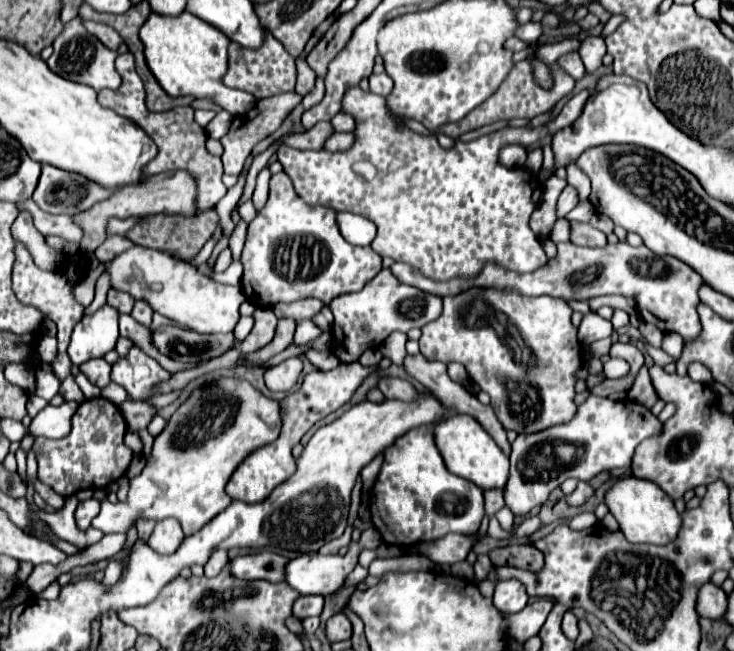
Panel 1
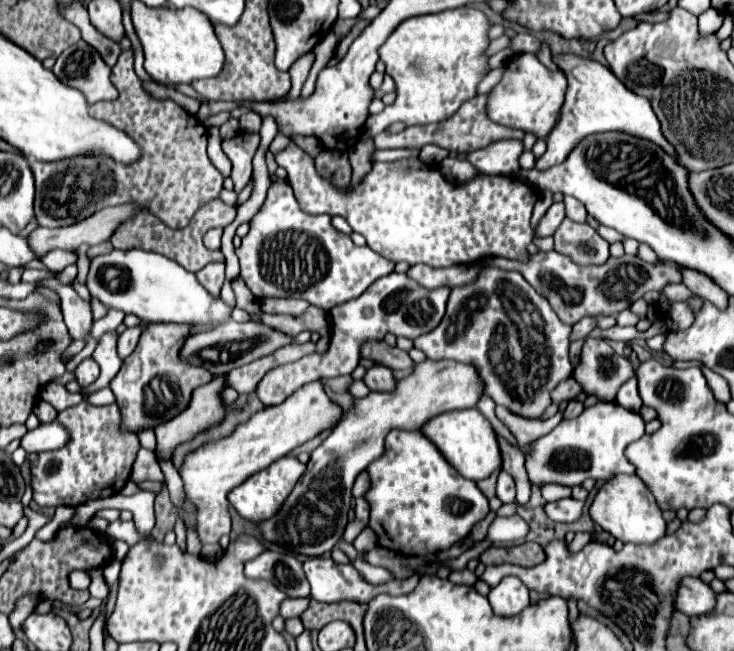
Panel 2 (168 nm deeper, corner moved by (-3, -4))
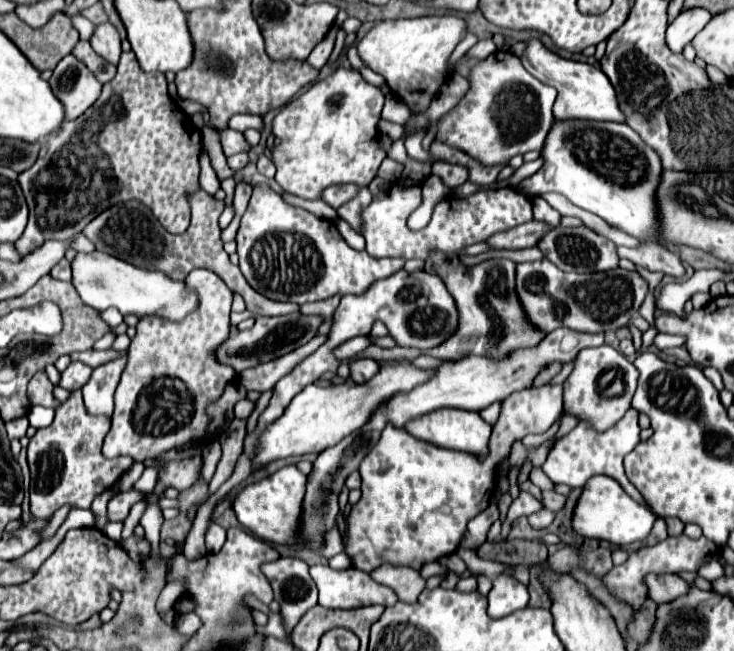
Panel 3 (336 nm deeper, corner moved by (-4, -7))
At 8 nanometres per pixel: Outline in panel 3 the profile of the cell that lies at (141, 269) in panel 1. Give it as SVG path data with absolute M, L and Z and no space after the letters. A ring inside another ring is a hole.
M101 251L77 253L71 261L71 283L77 289L83 303L97 311L105 311L109 307L117 307L123 315L135 313L139 317L145 315L161 315L167 319L183 319L187 311L195 309L195 293L187 291L185 283L173 281L159 271L139 269L131 263L125 263L117 257L111 257Z

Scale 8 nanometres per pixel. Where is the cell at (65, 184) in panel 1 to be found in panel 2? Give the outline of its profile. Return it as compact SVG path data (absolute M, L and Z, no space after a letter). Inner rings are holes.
M132 50L120 54L110 78L120 92L118 100L96 102L90 106L90 114L130 134L144 152L142 160L132 166L98 158L78 158L48 164L30 162L36 178L34 214L40 226L58 228L84 220L106 206L118 206L134 200L160 216L160 220L164 220L170 228L184 228L206 202L220 198L222 192L224 176L214 168L206 154L208 130L196 116L188 114L176 102L160 102L148 96L134 72Z

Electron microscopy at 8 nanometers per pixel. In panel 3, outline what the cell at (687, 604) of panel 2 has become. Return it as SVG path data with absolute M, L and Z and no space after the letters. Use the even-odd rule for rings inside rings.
M665 573L647 575L645 585L647 585L649 597L655 603L667 603L669 599L685 595L689 589L689 583L685 583L679 575L665 575Z

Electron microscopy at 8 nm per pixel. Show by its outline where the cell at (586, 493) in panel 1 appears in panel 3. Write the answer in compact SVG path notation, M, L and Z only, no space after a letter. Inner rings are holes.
M541 509L537 515L531 515L531 517L527 517L527 519L529 519L529 525L531 525L533 529L545 529L545 527L549 527L549 523L553 521L553 517L555 517L553 511Z

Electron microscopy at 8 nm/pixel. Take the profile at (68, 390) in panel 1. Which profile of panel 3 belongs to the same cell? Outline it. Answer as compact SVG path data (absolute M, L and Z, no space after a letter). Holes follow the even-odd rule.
M39 371L33 375L27 387L27 397L31 405L43 405L43 407L57 407L59 403L53 397L53 383L47 379L45 371Z

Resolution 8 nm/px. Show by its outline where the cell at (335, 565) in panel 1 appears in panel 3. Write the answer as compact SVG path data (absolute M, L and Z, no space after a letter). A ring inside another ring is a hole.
M313 565L311 577L319 589L319 605L329 607L329 609L357 609L357 607L365 607L365 605L391 607L397 603L397 595L393 589L375 583L367 573L351 569L351 567L345 571L335 571L329 565Z

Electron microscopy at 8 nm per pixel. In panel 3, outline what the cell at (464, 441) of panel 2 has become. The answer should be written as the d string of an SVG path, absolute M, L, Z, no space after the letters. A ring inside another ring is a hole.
M443 409L443 411L431 411L427 415L421 415L417 419L411 419L405 429L427 443L433 443L437 447L445 447L445 449L455 449L455 451L467 451L467 453L475 453L475 455L483 455L487 453L487 443L489 443L489 435L491 435L491 425L487 425L479 413L471 413L471 411L463 411L463 409Z

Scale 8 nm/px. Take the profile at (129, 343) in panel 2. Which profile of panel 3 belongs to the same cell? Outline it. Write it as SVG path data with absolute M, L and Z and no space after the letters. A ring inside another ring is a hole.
M125 357L113 359L101 367L97 367L91 375L91 379L83 387L83 401L89 415L113 415L113 393L121 379Z

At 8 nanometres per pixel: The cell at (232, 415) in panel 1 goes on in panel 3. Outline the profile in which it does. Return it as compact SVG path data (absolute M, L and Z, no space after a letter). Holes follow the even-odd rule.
M391 361L391 363L383 363L379 367L379 373L365 383L355 383L353 379L347 379L345 383L331 385L331 387L307 385L299 395L293 397L291 405L285 409L279 421L271 423L261 435L261 443L253 459L253 467L267 465L275 459L283 459L291 455L321 453L327 447L337 445L349 433L361 429L381 403L387 403L397 393L407 393L417 385L427 383L433 375L435 375L433 369L419 369L413 363Z

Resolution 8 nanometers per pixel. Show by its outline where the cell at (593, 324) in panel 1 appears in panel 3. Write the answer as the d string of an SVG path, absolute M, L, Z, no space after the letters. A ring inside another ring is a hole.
M609 345L581 349L571 375L563 381L563 411L579 421L587 421L595 431L607 431L629 409L639 373L623 353Z

